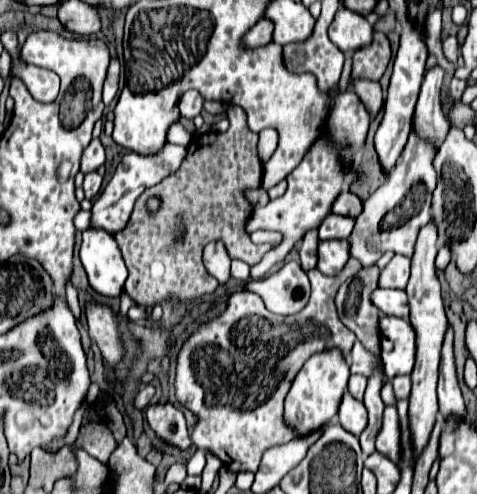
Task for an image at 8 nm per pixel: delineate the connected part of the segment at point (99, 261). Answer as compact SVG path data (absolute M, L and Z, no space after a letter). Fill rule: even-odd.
M98 228L82 232L80 260L88 274L90 286L108 298L120 296L128 270L112 234Z

